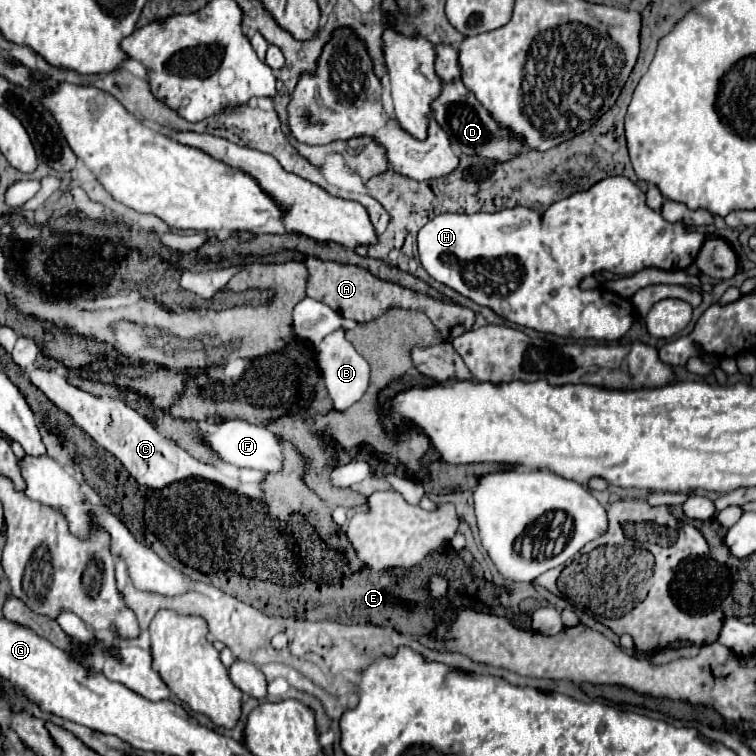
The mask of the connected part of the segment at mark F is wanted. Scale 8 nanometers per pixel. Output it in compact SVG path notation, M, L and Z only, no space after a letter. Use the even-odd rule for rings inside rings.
M219 419L215 425L209 425L207 429L203 429L201 437L207 441L213 453L225 463L231 463L235 467L259 469L263 473L281 469L281 443L279 443L281 437L277 437L265 427L251 425L239 419Z

